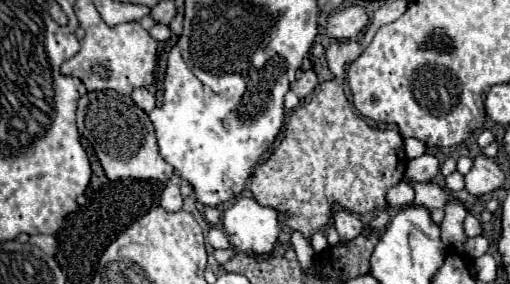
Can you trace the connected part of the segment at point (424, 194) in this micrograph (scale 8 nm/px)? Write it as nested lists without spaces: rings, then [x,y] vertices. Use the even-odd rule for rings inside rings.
[[[410,183],[410,185],[412,185],[414,191],[416,191],[416,199],[414,199],[416,207],[428,207],[428,211],[432,211],[432,209],[436,209],[436,207],[442,207],[442,203],[448,203],[448,201],[458,203],[456,199],[448,197],[448,195],[444,193],[444,189],[440,189],[440,187],[434,185],[434,183]]]

